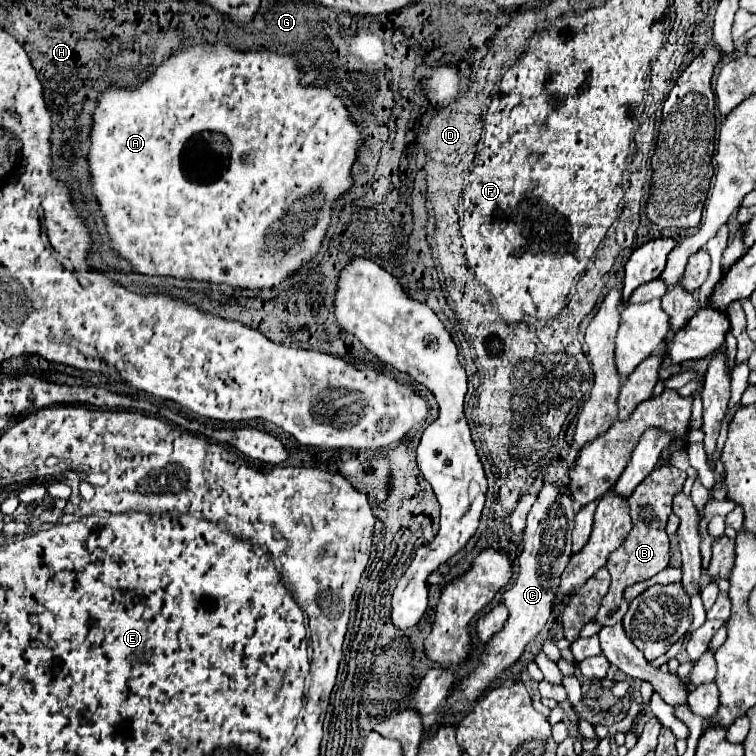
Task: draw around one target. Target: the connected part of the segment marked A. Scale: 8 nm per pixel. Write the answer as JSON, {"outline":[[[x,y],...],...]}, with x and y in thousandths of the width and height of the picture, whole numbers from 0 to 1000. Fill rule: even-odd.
{"outline":[[[265,56],[257,61],[241,61],[222,74],[185,114],[167,116],[159,111],[143,111],[127,130],[119,172],[116,228],[119,249],[132,272],[146,328],[164,344],[172,344],[175,360],[193,365],[228,365],[241,370],[267,370],[278,376],[302,376],[312,384],[360,384],[370,373],[386,368],[415,336],[439,291],[439,270],[450,265],[463,246],[466,220],[474,209],[474,196],[481,190],[481,180],[474,164],[466,159],[455,132],[431,116],[402,114],[397,108],[397,87],[389,77],[365,71],[357,66],[331,66],[317,71],[299,56]],[[378,304],[386,304],[386,312]]]}

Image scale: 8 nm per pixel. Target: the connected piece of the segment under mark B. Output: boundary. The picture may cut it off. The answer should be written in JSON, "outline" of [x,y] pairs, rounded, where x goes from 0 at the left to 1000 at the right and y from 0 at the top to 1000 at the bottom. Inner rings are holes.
{"outline":[[[870,614],[839,648],[839,653],[831,659],[833,664],[833,683],[836,683],[836,701],[828,709],[828,714],[823,717],[823,722],[817,728],[812,728],[804,735],[802,751],[810,762],[810,772],[804,786],[796,794],[796,802],[788,812],[788,823],[794,823],[796,828],[812,828],[815,823],[820,823],[831,807],[831,796],[825,791],[825,780],[841,770],[852,770],[862,762],[868,762],[873,754],[878,754],[884,749],[886,733],[886,717],[884,717],[884,706],[881,706],[881,690],[884,683],[889,677],[889,659],[894,651],[902,648],[905,635],[910,632],[907,624],[886,616],[886,614]]]}

